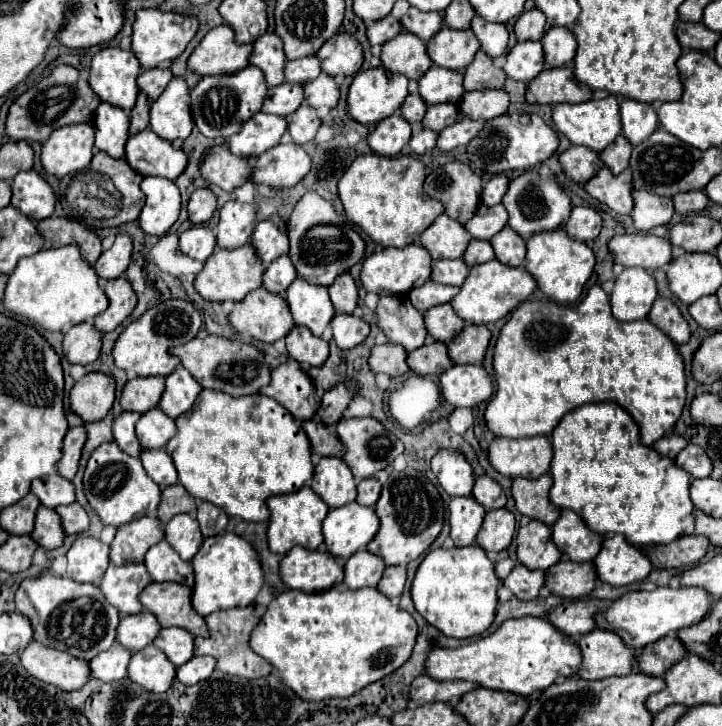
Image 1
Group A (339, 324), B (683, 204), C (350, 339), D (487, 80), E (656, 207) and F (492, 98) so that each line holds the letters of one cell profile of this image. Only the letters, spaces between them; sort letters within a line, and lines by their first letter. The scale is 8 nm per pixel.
A C
B
D
E
F

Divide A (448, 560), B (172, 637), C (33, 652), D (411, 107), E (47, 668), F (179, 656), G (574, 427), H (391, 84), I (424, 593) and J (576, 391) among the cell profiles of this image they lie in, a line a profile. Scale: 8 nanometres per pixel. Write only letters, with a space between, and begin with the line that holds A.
A I
B F
C E
D
G
H
J

